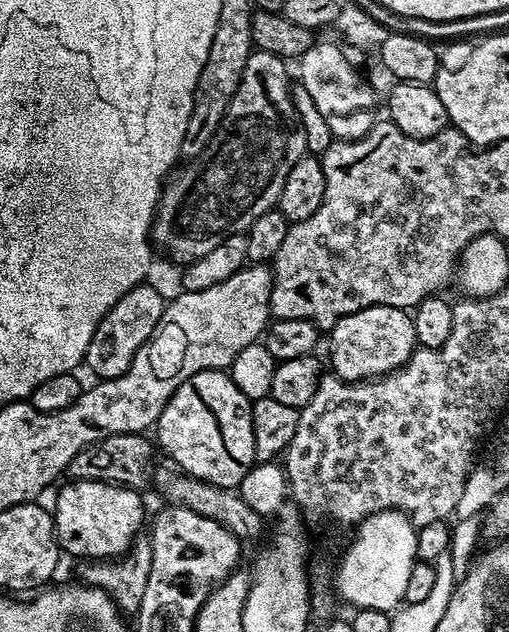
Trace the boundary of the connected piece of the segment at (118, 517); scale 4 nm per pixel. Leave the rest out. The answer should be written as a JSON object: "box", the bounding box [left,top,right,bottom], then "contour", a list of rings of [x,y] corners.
{"box":[54,480,144,562],"contour":[[[73,480],[56,496],[54,519],[56,541],[65,553],[81,556],[84,562],[108,562],[125,555],[137,539],[136,531],[144,520],[144,500],[135,488],[121,488],[118,484],[107,484],[101,480]]]}

